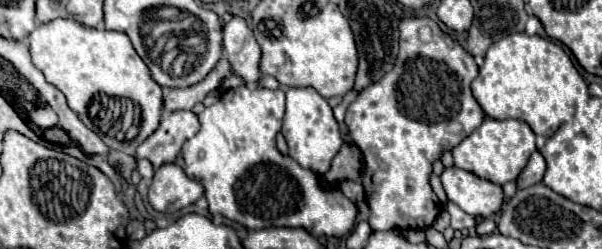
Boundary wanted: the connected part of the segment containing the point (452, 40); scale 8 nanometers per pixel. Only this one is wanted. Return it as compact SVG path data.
M404 17L400 21L400 53L392 71L388 71L380 83L372 83L372 87L360 91L360 97L346 111L350 139L364 155L362 185L370 207L368 221L374 231L428 229L442 211L442 203L430 185L432 165L446 149L454 149L484 121L484 111L476 103L470 89L476 75L478 65L474 63L474 57L454 35L444 33L436 21L430 17Z

